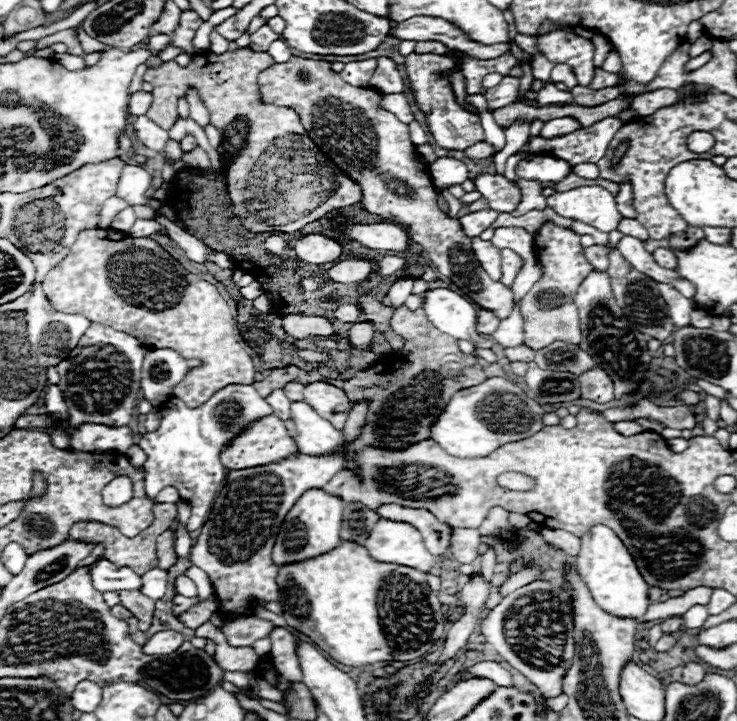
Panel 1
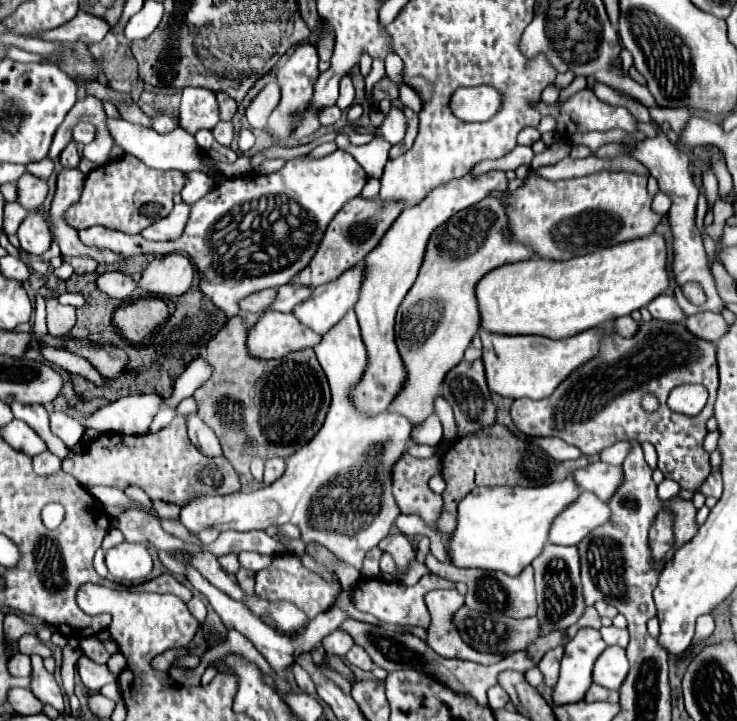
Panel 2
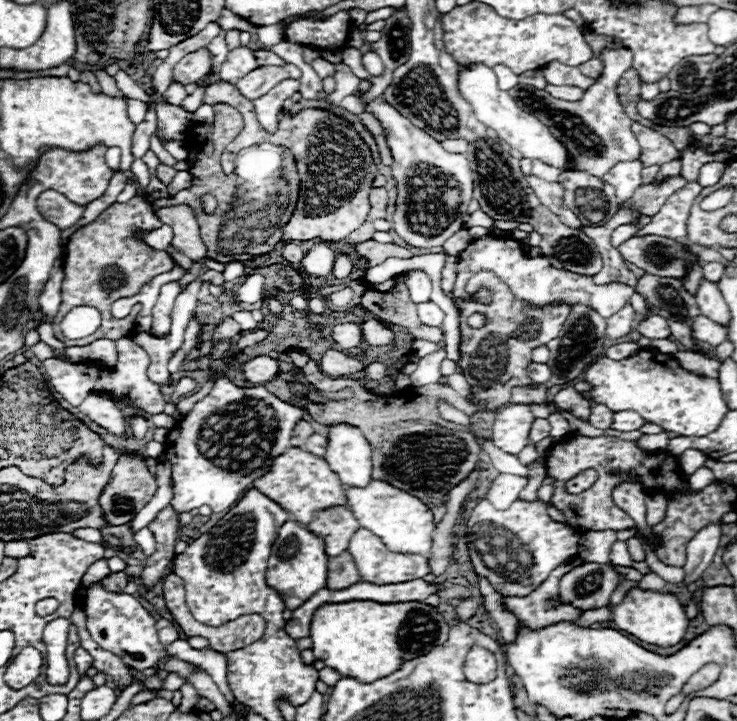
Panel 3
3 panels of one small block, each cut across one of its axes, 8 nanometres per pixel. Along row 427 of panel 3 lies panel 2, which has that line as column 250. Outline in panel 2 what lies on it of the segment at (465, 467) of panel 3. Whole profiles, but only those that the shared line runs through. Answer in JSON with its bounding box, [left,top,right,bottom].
[194,316,330,474]

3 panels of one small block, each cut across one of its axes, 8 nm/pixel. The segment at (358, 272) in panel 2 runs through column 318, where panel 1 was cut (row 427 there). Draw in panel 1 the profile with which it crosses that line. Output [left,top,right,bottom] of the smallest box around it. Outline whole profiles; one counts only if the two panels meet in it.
[286,402,344,454]

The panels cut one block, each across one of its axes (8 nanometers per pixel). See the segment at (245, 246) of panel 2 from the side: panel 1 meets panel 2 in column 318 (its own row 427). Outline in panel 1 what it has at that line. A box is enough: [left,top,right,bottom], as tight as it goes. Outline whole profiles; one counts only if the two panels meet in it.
[138,384,274,530]

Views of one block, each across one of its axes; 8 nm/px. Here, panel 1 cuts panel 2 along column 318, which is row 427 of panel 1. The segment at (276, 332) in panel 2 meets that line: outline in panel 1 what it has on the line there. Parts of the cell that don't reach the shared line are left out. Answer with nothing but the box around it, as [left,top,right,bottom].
[304,382,352,430]

